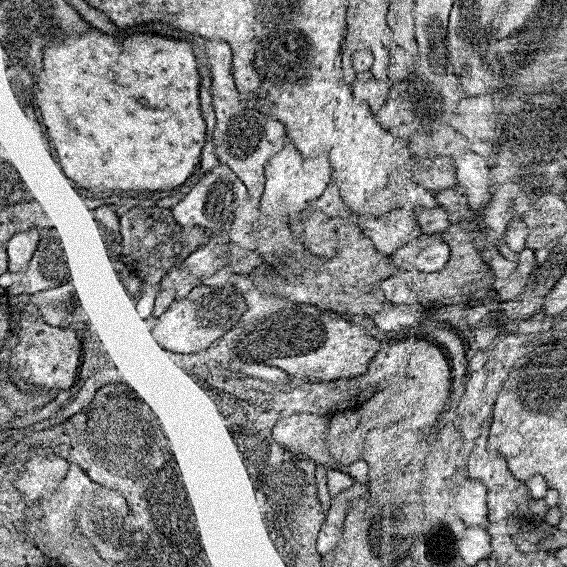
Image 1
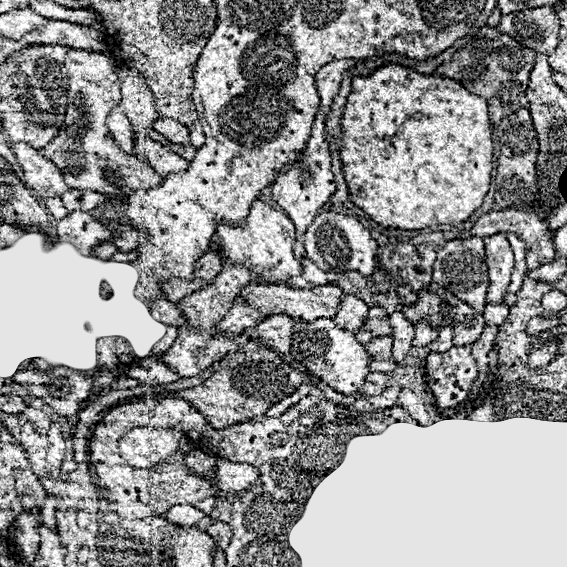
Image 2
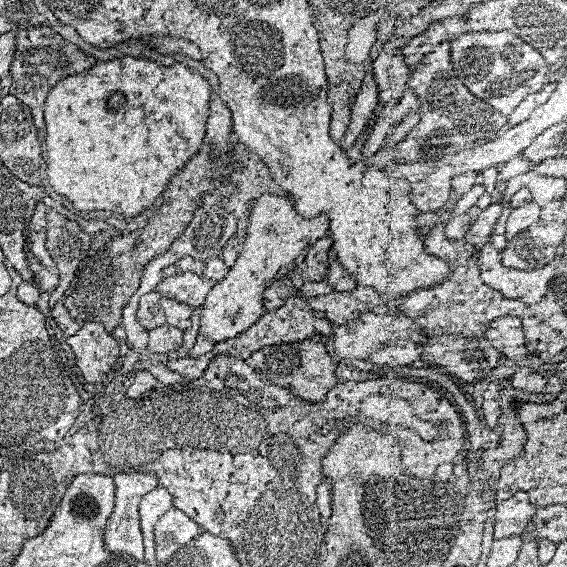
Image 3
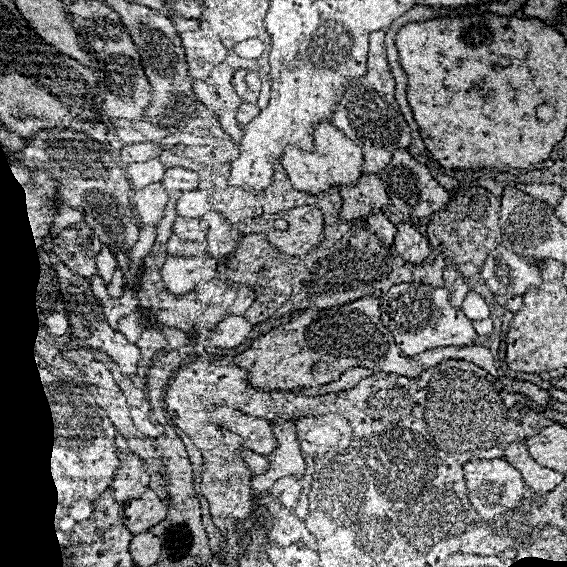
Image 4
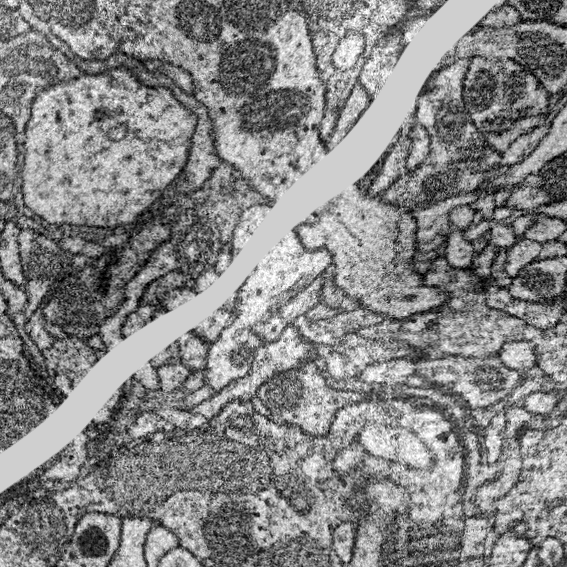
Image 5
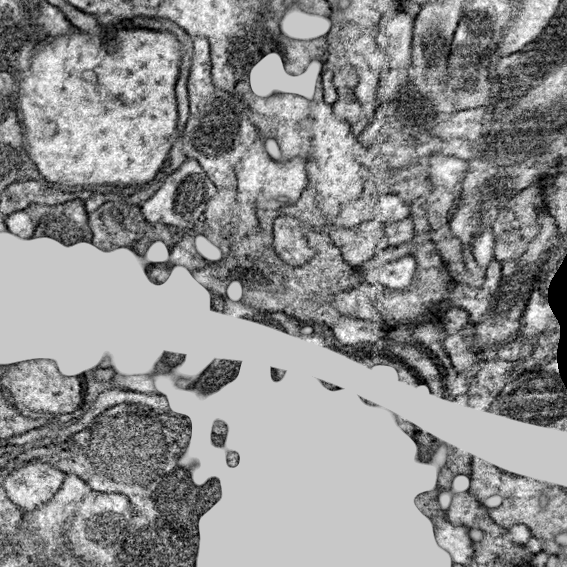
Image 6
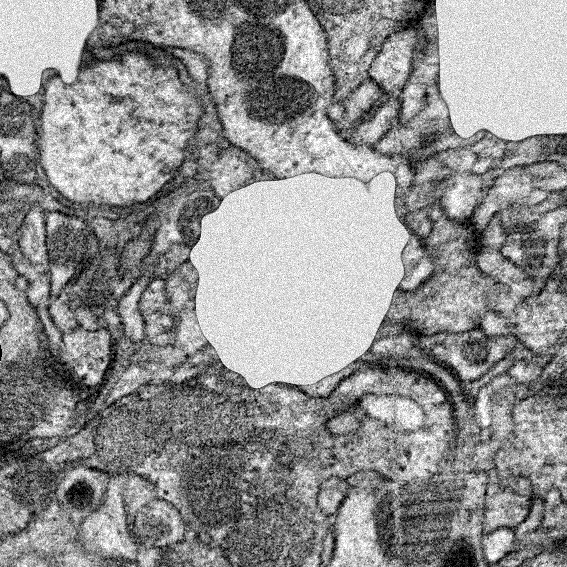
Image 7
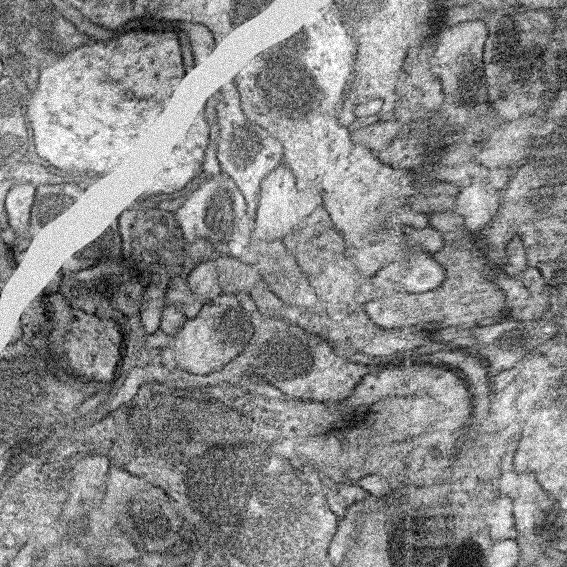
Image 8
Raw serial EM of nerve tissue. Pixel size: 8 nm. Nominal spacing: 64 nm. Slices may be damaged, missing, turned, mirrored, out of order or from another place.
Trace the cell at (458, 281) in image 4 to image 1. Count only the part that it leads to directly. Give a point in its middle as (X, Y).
(165, 300)

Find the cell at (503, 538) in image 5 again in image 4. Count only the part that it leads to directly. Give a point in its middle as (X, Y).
(143, 514)

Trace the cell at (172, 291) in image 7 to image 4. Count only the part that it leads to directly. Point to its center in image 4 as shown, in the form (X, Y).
(412, 247)

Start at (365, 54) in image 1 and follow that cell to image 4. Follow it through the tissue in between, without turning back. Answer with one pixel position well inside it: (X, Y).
(252, 81)

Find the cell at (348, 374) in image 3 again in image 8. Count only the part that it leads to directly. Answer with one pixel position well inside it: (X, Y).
(303, 367)

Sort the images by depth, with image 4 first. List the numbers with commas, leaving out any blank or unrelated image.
4, 6, 1, 8, 2, 7, 5, 3

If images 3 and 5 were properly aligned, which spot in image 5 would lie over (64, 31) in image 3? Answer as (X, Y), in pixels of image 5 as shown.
(53, 43)

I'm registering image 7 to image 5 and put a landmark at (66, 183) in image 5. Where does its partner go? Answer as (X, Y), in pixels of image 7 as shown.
(88, 166)

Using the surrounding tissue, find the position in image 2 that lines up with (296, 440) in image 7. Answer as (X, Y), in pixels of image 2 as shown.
(248, 472)

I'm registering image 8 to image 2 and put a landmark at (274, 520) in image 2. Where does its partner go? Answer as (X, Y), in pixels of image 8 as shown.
(276, 490)

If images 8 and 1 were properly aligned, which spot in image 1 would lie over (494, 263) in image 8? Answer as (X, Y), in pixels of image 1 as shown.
(493, 244)

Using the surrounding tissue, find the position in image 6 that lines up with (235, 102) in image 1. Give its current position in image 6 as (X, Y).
(210, 99)

